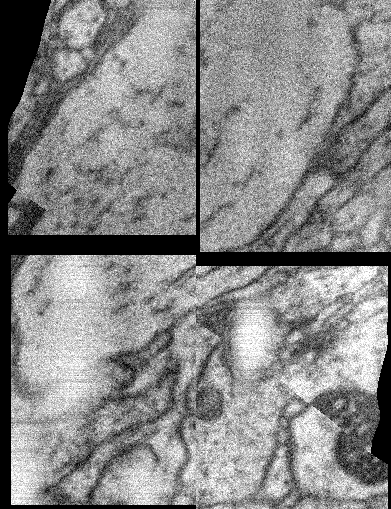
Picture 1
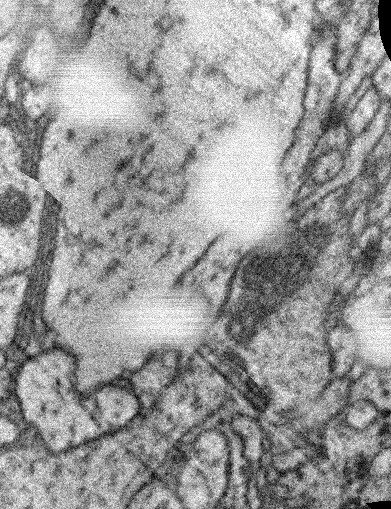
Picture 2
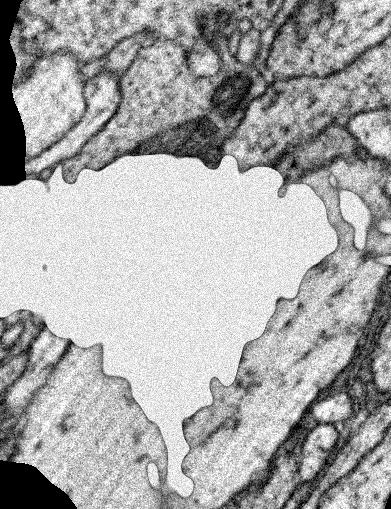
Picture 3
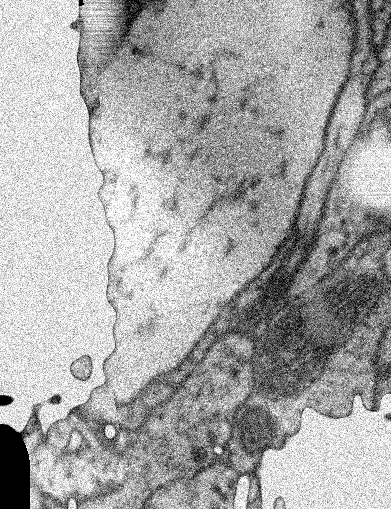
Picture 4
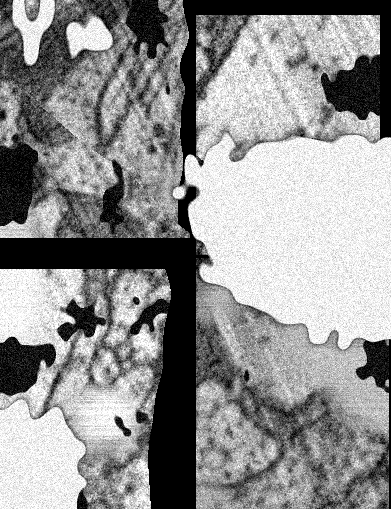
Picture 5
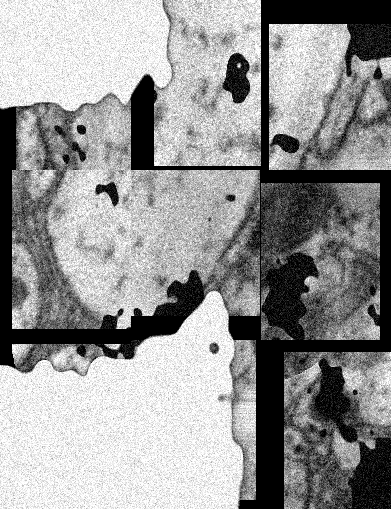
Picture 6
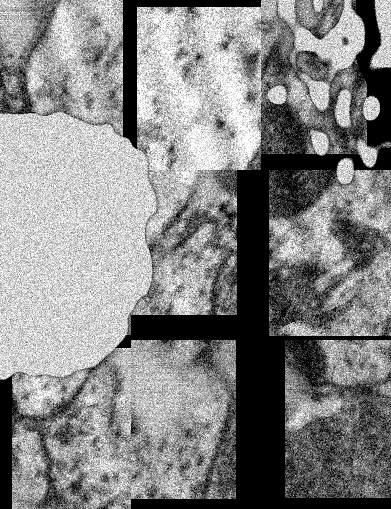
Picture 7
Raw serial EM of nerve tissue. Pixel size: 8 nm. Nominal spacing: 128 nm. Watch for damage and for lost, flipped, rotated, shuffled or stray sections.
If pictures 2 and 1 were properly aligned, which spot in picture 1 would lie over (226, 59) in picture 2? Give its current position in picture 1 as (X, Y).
(255, 104)

